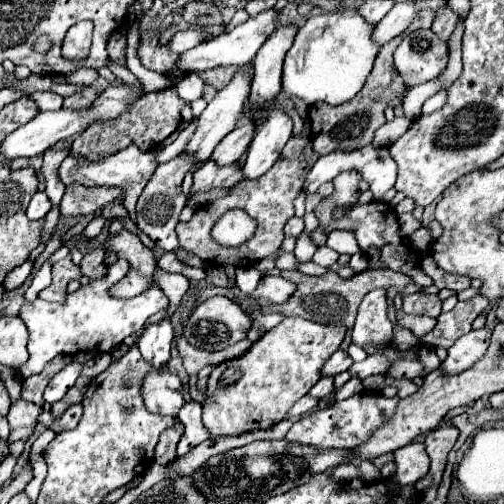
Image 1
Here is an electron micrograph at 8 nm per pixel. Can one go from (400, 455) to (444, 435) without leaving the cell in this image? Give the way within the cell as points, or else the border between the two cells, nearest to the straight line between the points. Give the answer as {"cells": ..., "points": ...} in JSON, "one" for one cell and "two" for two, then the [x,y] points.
{"cells":"two","points":[[415,485],[421,478],[423,478],[423,476],[427,475],[427,472],[429,472],[430,468],[430,458],[427,454],[426,446],[424,443]]}

